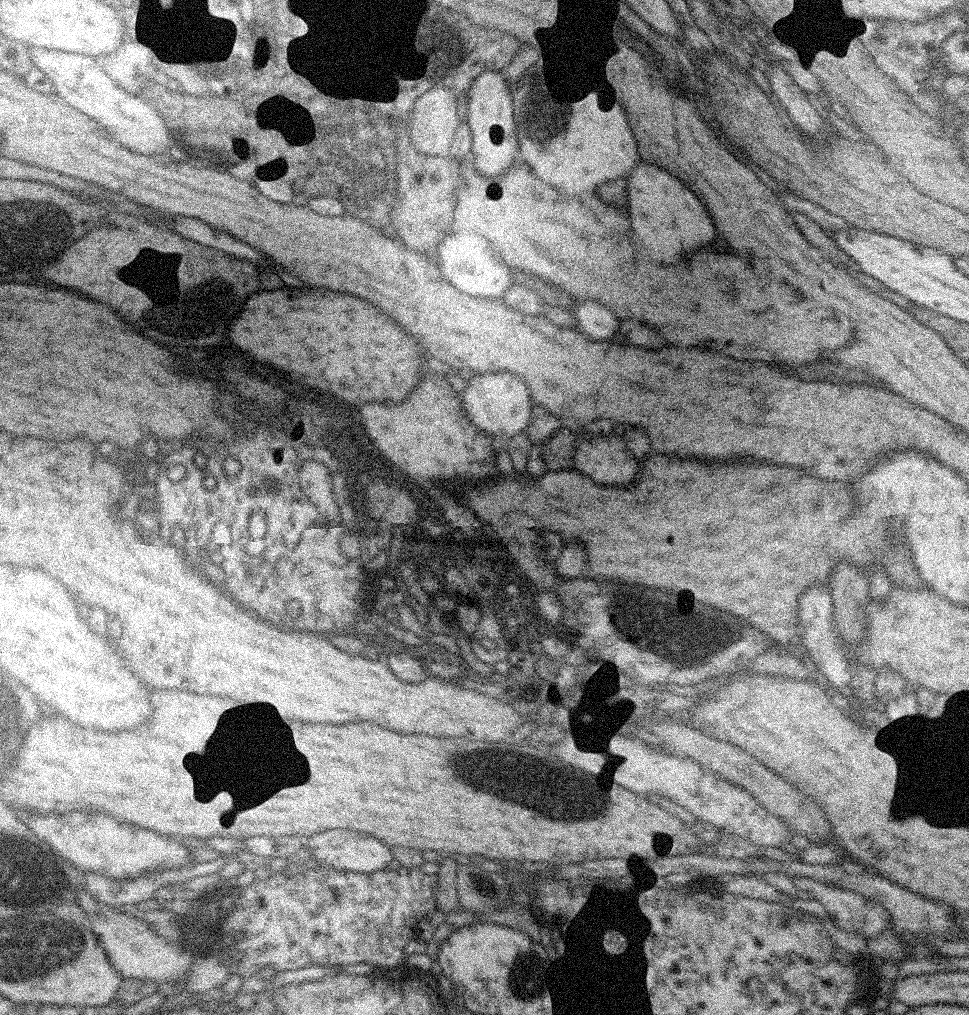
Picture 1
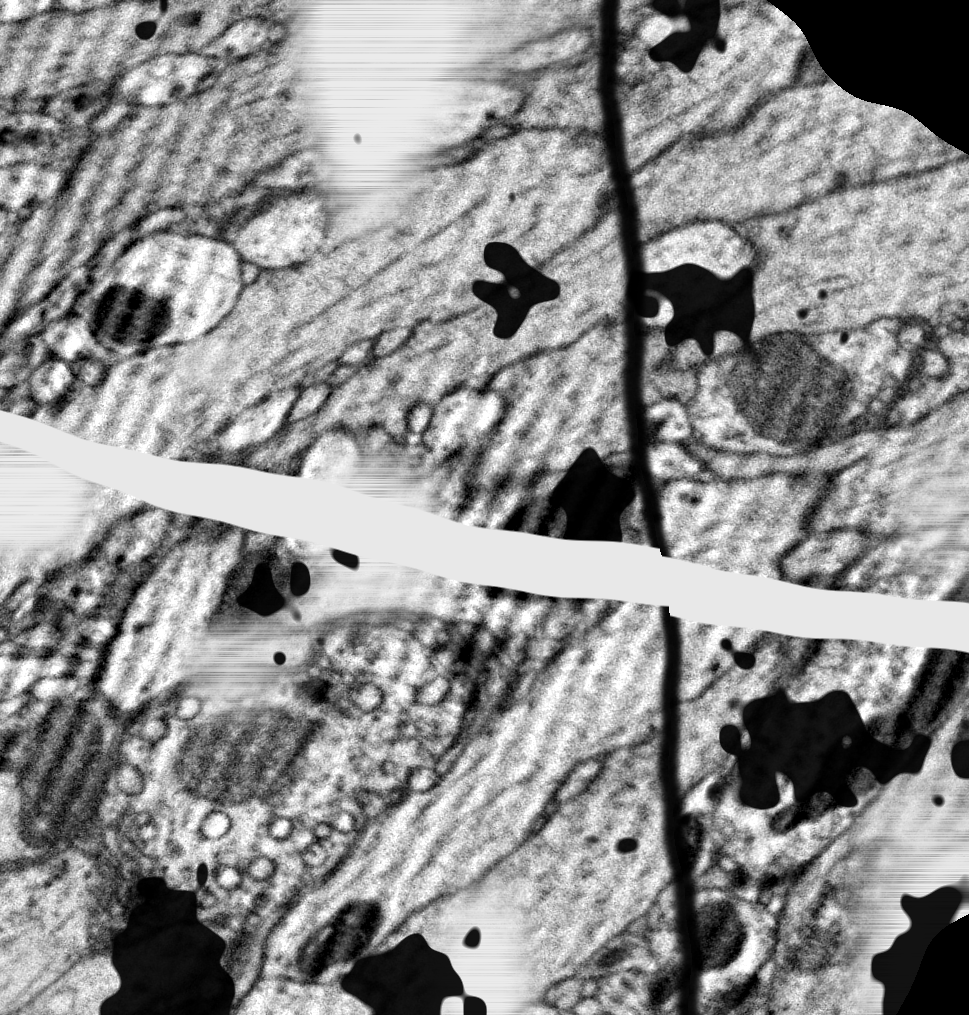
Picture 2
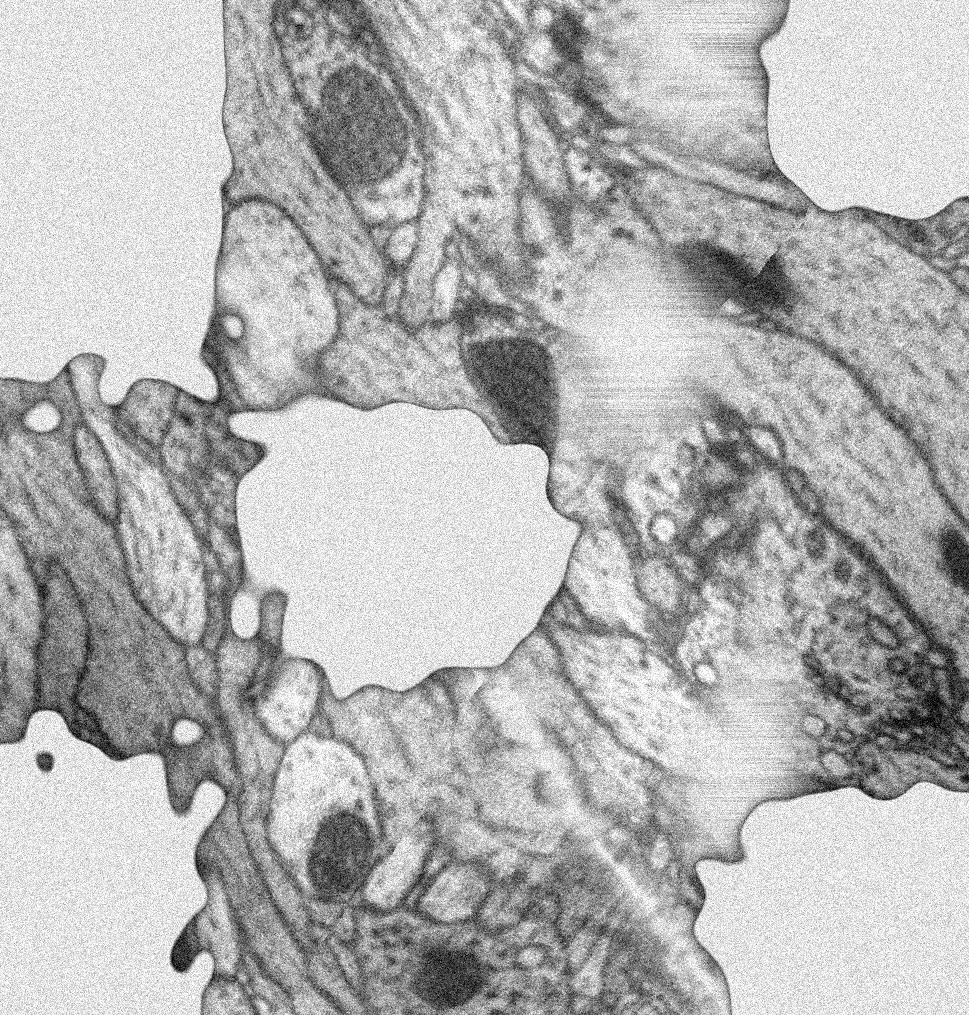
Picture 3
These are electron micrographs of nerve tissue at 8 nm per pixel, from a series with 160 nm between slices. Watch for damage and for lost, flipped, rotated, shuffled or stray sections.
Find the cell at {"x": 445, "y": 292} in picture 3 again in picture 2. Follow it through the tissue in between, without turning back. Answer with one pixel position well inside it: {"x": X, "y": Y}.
{"x": 664, "y": 461}

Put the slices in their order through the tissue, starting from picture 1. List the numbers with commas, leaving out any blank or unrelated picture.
1, 3, 2

